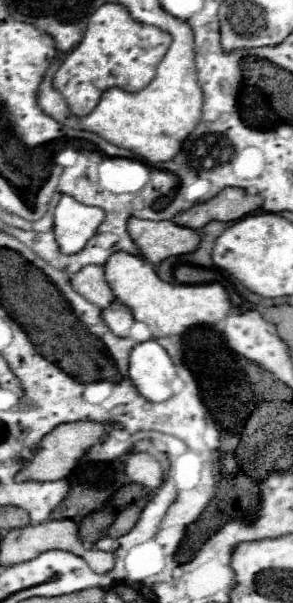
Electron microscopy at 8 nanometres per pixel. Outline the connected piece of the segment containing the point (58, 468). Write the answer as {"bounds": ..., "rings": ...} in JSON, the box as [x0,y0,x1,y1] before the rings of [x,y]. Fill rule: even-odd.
{"bounds":[16,423,106,481],"rings":[[[62,423],[54,427],[44,439],[40,441],[38,449],[34,451],[32,461],[16,473],[16,481],[58,481],[66,479],[68,473],[76,467],[78,459],[106,435],[106,425],[102,423]]]}

